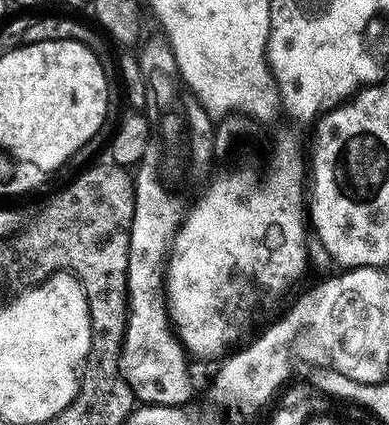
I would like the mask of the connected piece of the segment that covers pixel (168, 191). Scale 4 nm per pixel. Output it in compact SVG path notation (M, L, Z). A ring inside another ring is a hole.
M166 40L151 41L137 56L141 67L141 75L147 82L147 101L145 116L151 125L149 147L134 170L135 206L133 207L133 223L129 235L129 267L127 268L127 330L123 336L123 349L119 352L119 373L129 383L136 402L144 405L177 405L188 404L187 400L195 393L195 385L191 382L191 369L187 366L189 354L184 349L174 328L169 322L161 286L165 281L165 260L172 238L183 221L185 210L189 205L187 192L191 185L208 176L211 153L216 152L213 119L201 107L201 103L192 95L190 89L183 84L179 76L179 68L171 46Z

